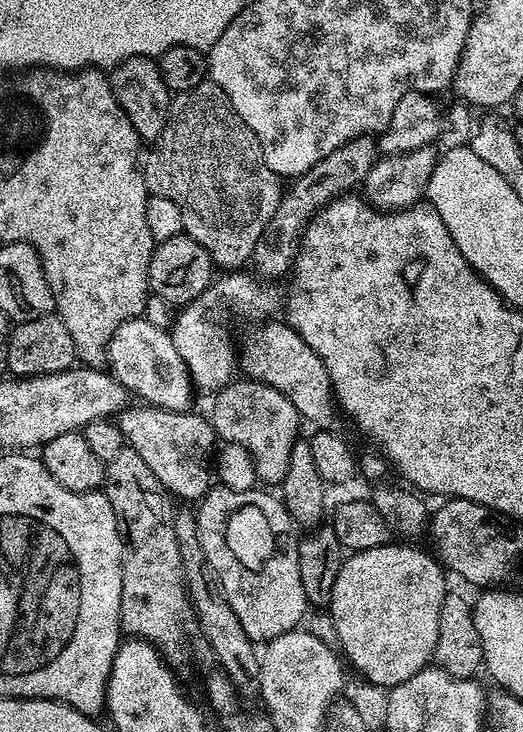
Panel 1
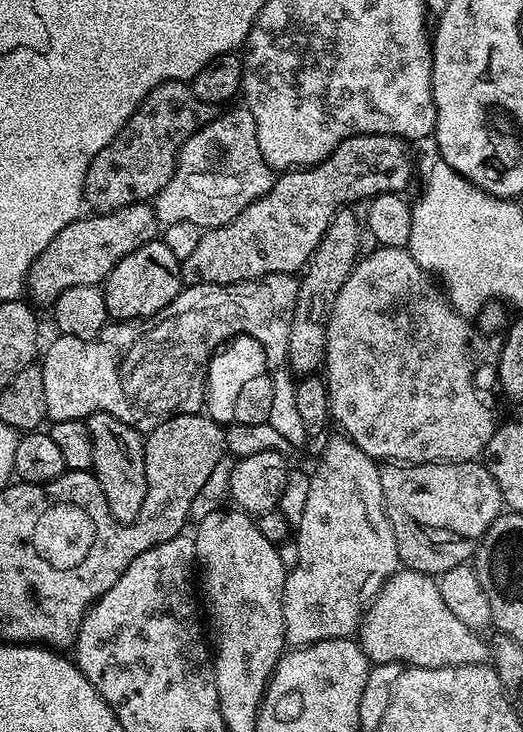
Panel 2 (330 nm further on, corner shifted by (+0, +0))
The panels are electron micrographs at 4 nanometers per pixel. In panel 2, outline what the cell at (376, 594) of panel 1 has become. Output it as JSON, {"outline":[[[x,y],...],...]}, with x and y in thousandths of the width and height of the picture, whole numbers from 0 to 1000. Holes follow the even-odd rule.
{"outline":[[[761,779],[748,791],[740,792],[730,801],[730,806],[725,813],[719,814],[709,829],[704,831],[696,839],[694,847],[688,848],[685,859],[685,878],[688,885],[698,893],[702,893],[706,903],[713,908],[721,907],[761,907],[767,910],[778,910],[782,913],[874,913],[876,910],[891,910],[893,907],[920,907],[935,900],[937,885],[931,878],[925,880],[918,876],[920,870],[912,865],[904,863],[902,859],[893,858],[870,839],[853,829],[853,822],[845,822],[845,811],[837,806],[834,792],[828,791],[820,783],[815,781],[792,781],[786,779]]]}

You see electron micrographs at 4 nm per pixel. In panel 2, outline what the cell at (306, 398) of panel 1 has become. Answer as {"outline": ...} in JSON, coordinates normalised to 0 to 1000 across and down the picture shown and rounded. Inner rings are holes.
{"outline":[[[742,631],[727,639],[738,702],[750,714],[761,757],[774,777],[839,784],[904,764],[906,745],[956,705],[967,680],[941,646],[918,631],[891,634],[769,634]]]}

